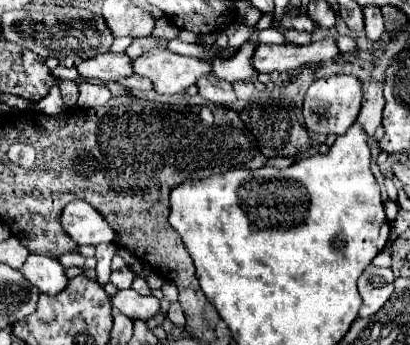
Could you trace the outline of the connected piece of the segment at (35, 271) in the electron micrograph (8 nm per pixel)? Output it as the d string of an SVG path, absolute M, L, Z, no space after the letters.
M30 255L26 263L22 265L20 273L38 287L40 293L46 295L58 295L68 285L68 277L64 275L64 267L54 259L46 255Z

